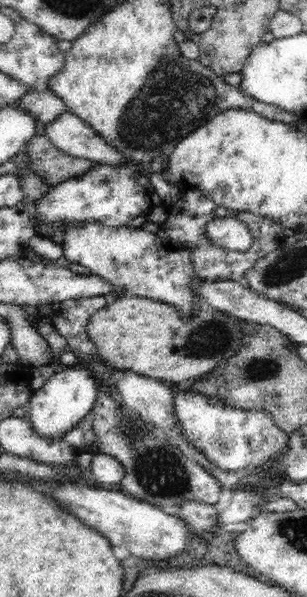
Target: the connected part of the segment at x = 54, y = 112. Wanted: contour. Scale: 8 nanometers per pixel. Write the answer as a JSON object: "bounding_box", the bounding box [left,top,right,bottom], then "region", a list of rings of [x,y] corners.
{"bounding_box":[16,87,67,123],"region":[[[48,87],[43,91],[31,91],[16,100],[19,107],[35,115],[35,120],[41,123],[51,123],[67,111],[63,99],[57,97]]]}

